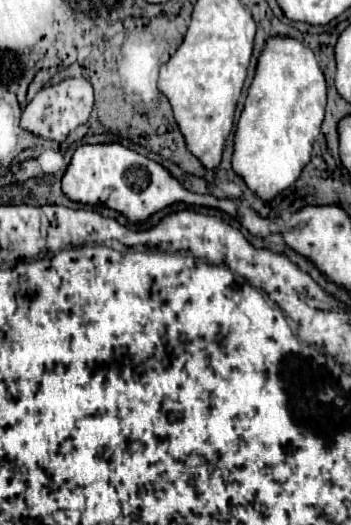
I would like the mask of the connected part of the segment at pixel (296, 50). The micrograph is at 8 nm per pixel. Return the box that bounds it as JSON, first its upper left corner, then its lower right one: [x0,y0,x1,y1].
[233,38,327,200]

